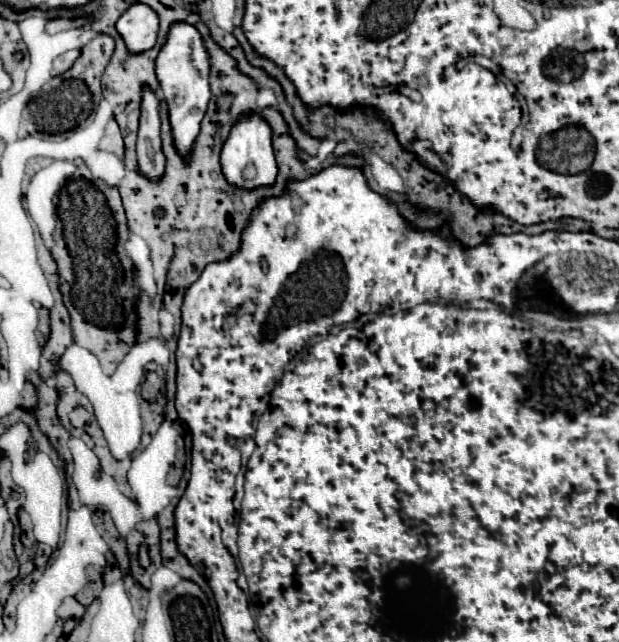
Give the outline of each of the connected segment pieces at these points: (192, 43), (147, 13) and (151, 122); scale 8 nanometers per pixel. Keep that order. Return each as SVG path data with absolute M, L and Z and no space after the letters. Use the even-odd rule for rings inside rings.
M177 22L169 28L167 40L157 56L157 78L161 84L161 94L169 104L169 120L173 126L175 148L187 156L193 148L193 142L199 134L201 120L209 104L209 52L203 44L201 34L193 24Z
M131 4L115 24L129 52L145 52L155 46L159 20L147 4Z
M141 88L141 122L139 122L139 138L137 138L137 160L143 176L151 180L159 180L165 170L165 156L161 152L159 138L159 96L149 88Z

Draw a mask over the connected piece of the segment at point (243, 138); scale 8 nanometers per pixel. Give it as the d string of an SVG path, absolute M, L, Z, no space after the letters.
M249 112L241 116L241 120L237 120L237 124L231 128L231 134L221 150L221 166L227 180L239 188L271 186L275 182L277 164L271 148L271 128L259 112Z

